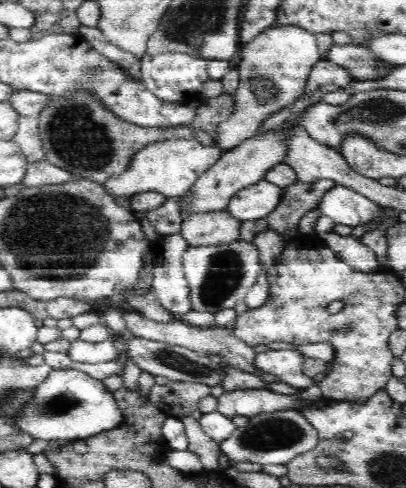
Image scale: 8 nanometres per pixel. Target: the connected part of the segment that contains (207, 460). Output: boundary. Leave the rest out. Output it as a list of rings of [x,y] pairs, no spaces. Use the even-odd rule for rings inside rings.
[[[187,415],[181,420],[185,425],[185,434],[189,443],[187,450],[198,457],[203,469],[210,470],[212,467],[218,467],[221,452],[219,443],[204,433],[197,420],[197,415]]]

